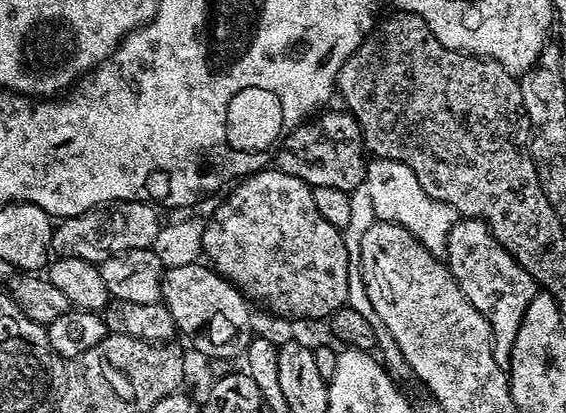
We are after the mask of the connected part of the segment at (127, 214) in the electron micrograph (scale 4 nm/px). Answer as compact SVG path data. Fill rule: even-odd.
M102 203L99 207L72 215L70 219L61 219L54 226L52 254L57 257L83 257L83 261L100 265L116 255L144 247L150 248L163 226L162 220L157 220L157 214L158 208L151 203Z

